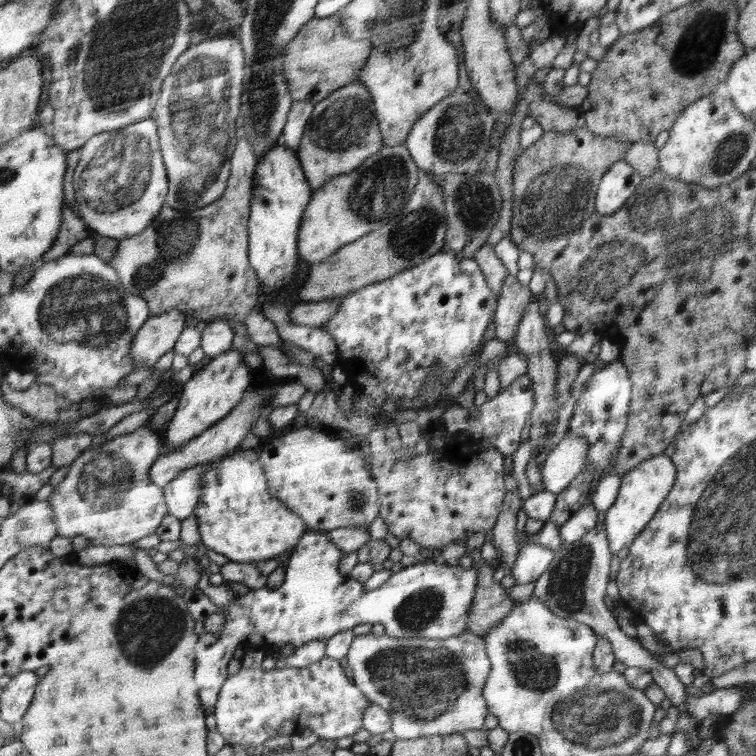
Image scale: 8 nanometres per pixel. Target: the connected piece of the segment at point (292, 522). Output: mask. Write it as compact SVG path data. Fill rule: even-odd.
M257 449L236 450L215 462L209 470L202 474L202 487L198 505L193 514L196 515L201 542L218 554L228 557L231 561L239 563L257 564L260 560L280 559L282 553L293 549L300 537L304 535L306 525L302 519L294 514L281 500L272 496L268 490L268 481L264 468L258 461Z

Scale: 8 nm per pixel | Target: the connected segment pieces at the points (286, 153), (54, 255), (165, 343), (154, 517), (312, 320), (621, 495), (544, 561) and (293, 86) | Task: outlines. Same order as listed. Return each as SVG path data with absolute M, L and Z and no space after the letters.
M282 143L272 146L254 166L254 186L248 221L250 266L260 282L259 292L272 296L288 288L298 274L298 230L313 190L297 155Z
M64 202L64 206L62 206L62 228L60 228L52 248L42 256L42 262L46 263L70 255L70 250L74 244L90 237L91 233L92 230L88 228L88 225L82 219L79 219Z
M170 309L161 315L148 318L146 324L142 326L138 336L136 336L131 348L131 358L134 363L141 367L152 367L163 356L175 348L179 336L188 325L188 317L178 309Z
M144 424L132 433L117 435L99 446L88 448L80 453L80 456L76 457L69 466L70 471L64 480L48 495L47 502L52 504L52 510L55 511L58 535L65 537L82 535L94 546L120 546L154 534L162 518L168 514L162 487L152 483L149 478L149 469L160 456L162 447L164 447L163 435L152 426Z
M340 297L312 303L301 302L287 313L294 324L321 327L336 314L338 307L340 307Z
M665 453L641 462L621 479L616 502L601 514L604 523L608 546L611 554L616 556L622 548L629 548L636 536L652 520L664 498L668 496L676 481L676 466Z
M528 543L520 549L515 565L510 569L515 584L534 582L550 565L555 551L540 544Z
M338 13L324 18L315 16L300 28L288 46L284 46L286 53L282 62L282 74L288 81L288 93L292 100L315 105L328 94L358 81L358 74L362 72L375 46L368 39L356 40L346 34L338 16Z

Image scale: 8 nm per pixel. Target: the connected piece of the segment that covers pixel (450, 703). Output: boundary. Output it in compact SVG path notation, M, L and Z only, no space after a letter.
M466 631L443 639L394 638L386 633L374 636L370 632L352 639L344 662L347 662L353 671L350 680L358 686L360 692L372 703L392 714L391 730L400 740L484 729L484 718L488 716L489 706L483 697L482 689L491 664L486 656L483 637L474 632Z

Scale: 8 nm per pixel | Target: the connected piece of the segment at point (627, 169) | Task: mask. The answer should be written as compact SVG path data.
M624 159L615 162L602 175L595 198L595 212L614 214L634 194L643 178Z

